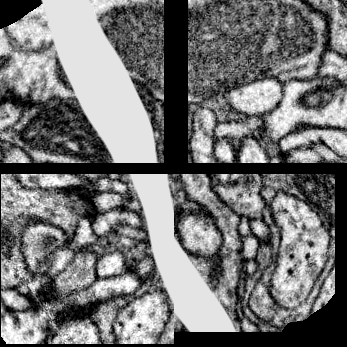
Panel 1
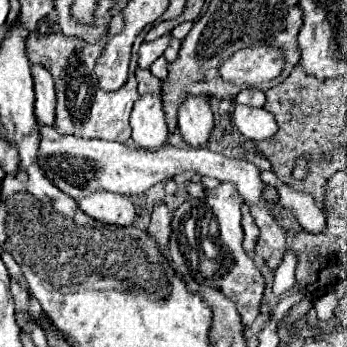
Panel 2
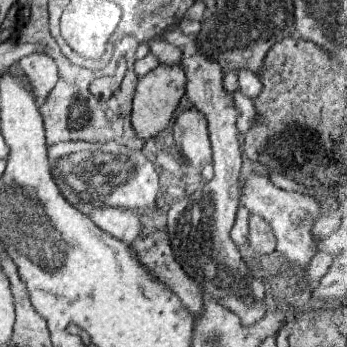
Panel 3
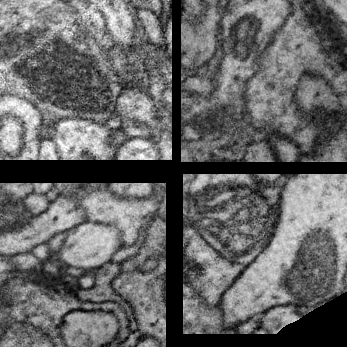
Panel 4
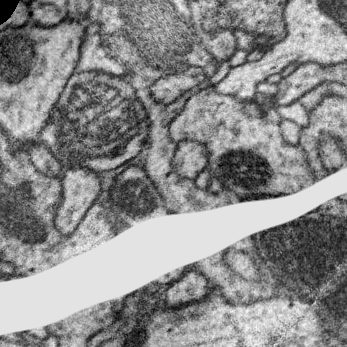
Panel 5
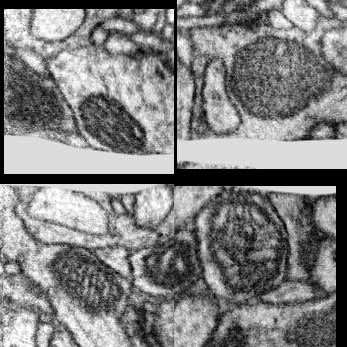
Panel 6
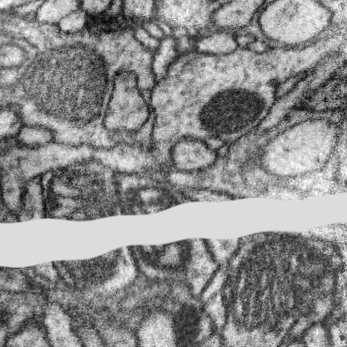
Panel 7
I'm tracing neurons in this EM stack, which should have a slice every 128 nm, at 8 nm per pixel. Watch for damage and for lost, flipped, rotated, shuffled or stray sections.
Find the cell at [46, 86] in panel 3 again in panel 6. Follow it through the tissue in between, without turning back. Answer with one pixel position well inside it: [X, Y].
[301, 15]

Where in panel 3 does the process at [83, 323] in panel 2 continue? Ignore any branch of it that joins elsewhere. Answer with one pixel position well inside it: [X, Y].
[76, 275]

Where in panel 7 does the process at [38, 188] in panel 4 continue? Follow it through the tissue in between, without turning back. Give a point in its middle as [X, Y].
[221, 43]

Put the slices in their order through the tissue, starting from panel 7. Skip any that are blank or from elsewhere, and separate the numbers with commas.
7, 6, 5, 4, 3, 2, 1

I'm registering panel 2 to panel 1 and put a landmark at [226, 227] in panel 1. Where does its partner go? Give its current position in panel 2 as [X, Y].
[172, 83]

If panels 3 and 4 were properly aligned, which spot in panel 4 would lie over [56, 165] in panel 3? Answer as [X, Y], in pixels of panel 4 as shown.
[243, 262]

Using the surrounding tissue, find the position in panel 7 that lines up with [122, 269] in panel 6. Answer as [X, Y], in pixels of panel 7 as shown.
[229, 258]

